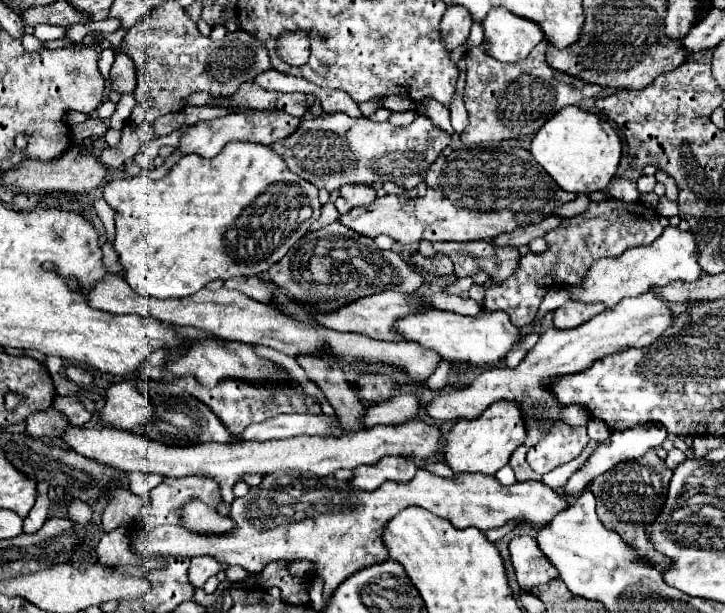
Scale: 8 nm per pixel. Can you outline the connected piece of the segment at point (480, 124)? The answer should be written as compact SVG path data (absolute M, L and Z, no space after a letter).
M482 46L468 48L466 68L466 110L470 126L460 134L464 146L530 136L538 132L560 108L578 106L584 98L594 98L604 90L584 84L582 80L572 80L572 76L552 72L546 62L532 64L530 60L522 60L514 64L500 64L484 54Z

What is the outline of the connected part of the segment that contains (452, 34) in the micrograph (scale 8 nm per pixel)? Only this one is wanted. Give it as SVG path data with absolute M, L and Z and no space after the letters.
M452 6L446 10L444 20L442 20L442 32L444 32L444 44L448 44L448 48L458 48L462 44L466 44L468 34L470 34L470 26L472 26L472 16L468 10L460 8L460 6Z

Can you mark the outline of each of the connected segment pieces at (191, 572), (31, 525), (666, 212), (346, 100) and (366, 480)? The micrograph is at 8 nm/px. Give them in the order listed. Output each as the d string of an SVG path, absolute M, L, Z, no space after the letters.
M196 556L190 560L190 568L188 568L188 580L194 588L204 588L206 580L210 576L216 576L220 572L220 564L216 564L216 560L208 560L206 556Z
M42 481L37 485L38 496L36 502L24 519L23 533L32 534L37 532L45 523L51 500L48 496L49 482Z
M662 196L662 198L660 198L660 202L658 202L656 210L658 210L658 214L660 214L660 216L666 216L666 218L678 216L678 206L676 206L676 202L668 200L666 196Z
M318 88L318 92L314 96L318 100L322 100L324 112L342 112L342 114L348 114L354 118L362 116L362 112L358 110L358 104L344 90L322 90L322 88Z
M384 456L376 464L364 464L354 470L350 484L360 490L376 490L384 482L408 482L416 474L416 464L406 456Z

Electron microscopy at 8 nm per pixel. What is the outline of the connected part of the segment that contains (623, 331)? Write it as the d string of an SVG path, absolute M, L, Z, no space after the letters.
M654 292L638 296L638 298L624 298L616 308L604 310L602 314L594 316L586 324L572 328L572 330L558 330L548 328L536 346L526 354L526 358L516 368L496 366L486 368L482 374L476 376L476 380L464 388L458 388L452 394L436 396L434 400L426 402L426 412L430 418L448 422L448 420L474 420L478 418L488 404L494 404L498 400L510 400L516 402L522 420L526 424L526 442L524 446L530 448L538 444L546 436L546 432L536 432L536 422L558 422L562 420L560 412L564 404L552 394L552 380L556 382L562 376L578 374L588 370L596 360L616 354L620 350L628 348L646 348L650 346L662 332L672 324L672 314L668 312L666 304L656 298Z

